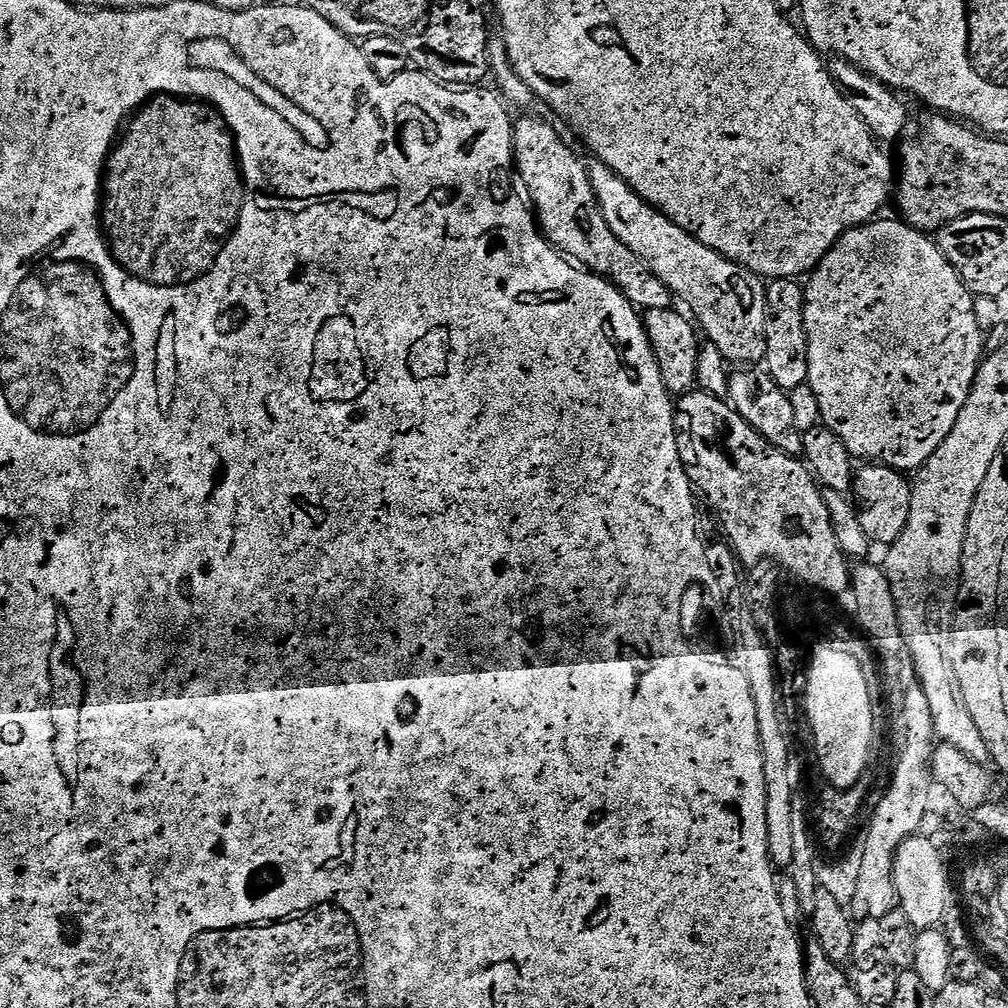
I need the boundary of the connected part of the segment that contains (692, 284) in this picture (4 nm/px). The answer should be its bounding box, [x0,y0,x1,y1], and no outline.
[590,162,770,361]

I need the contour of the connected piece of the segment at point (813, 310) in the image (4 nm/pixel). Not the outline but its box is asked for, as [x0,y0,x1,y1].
[804,218,986,474]

